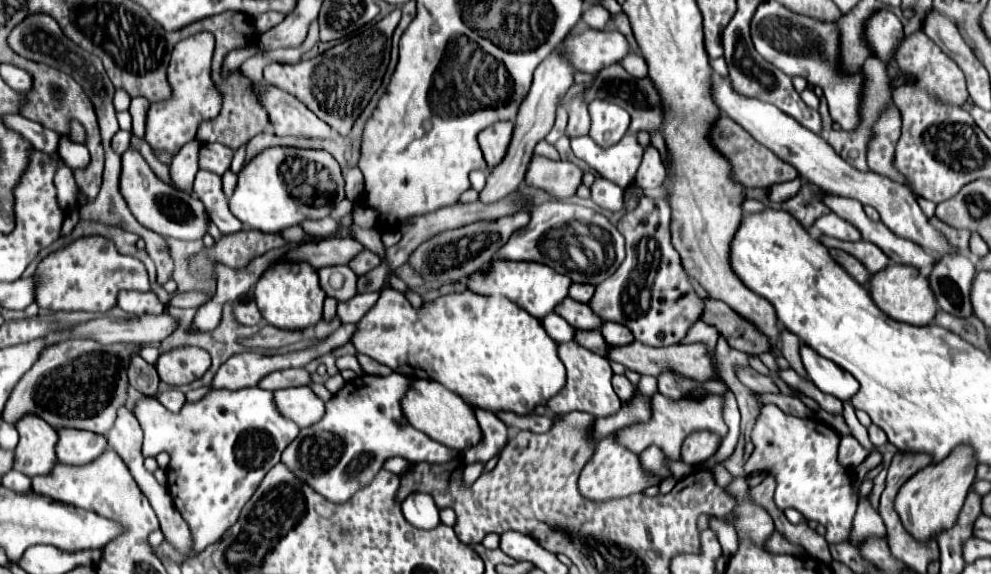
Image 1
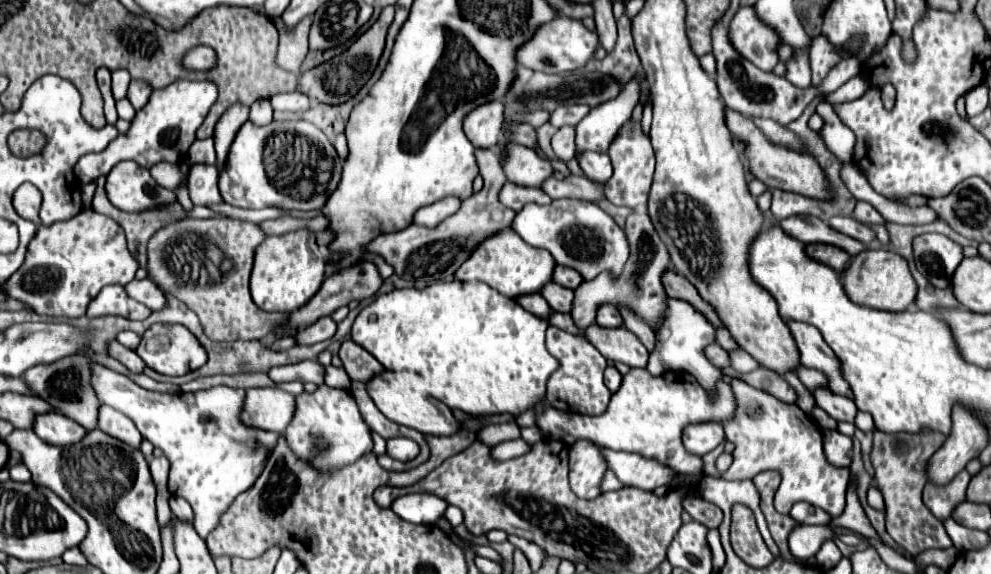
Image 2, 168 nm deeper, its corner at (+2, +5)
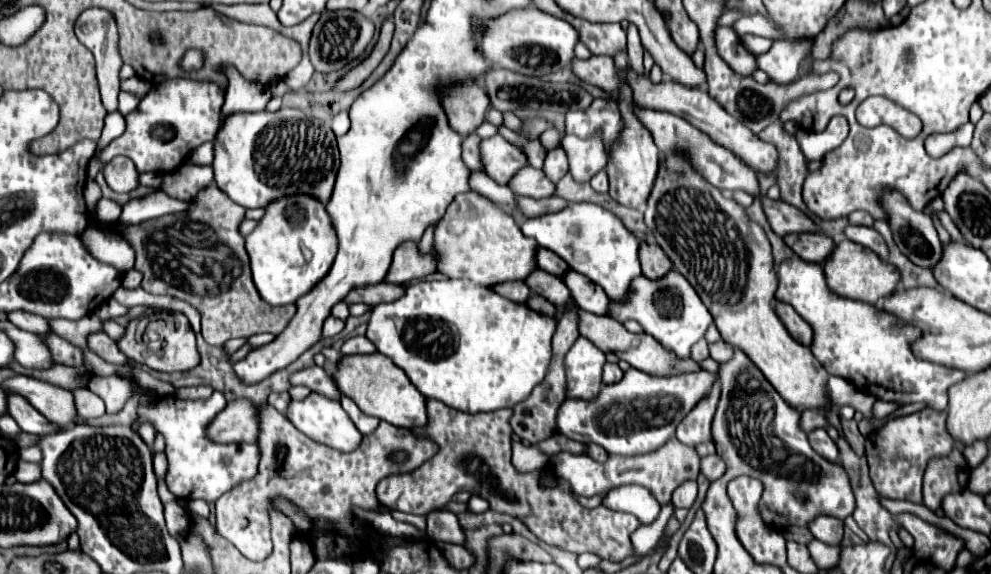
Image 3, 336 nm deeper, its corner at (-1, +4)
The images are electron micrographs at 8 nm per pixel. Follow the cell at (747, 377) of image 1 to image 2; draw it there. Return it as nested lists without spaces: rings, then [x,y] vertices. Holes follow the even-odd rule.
[[[715,342],[705,348],[705,356],[717,368],[727,368],[729,366],[729,354],[719,344],[715,344]]]

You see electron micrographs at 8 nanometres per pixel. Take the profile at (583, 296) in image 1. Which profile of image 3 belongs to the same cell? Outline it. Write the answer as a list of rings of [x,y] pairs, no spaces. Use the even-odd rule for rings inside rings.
[[[538,249],[538,255],[536,255],[536,261],[538,261],[538,267],[546,273],[552,273],[556,277],[564,277],[564,273],[568,273],[568,265],[566,261],[560,261],[560,257],[556,257],[556,253],[548,251],[548,249]]]

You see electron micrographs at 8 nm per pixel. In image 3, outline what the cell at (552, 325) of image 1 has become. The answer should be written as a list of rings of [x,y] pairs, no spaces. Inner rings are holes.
[[[506,281],[494,287],[496,293],[500,293],[502,297],[514,301],[514,303],[526,303],[528,297],[532,295],[532,291],[528,289],[528,285],[524,281]]]

